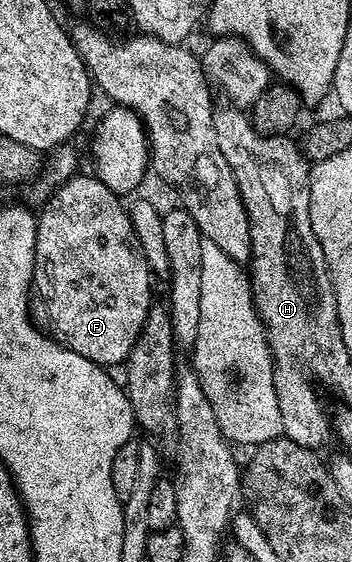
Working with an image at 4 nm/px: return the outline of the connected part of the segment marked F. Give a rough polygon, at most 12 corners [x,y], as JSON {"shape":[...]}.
{"shape":[[75,174],[37,212],[62,346],[125,364],[152,272],[123,200]]}

